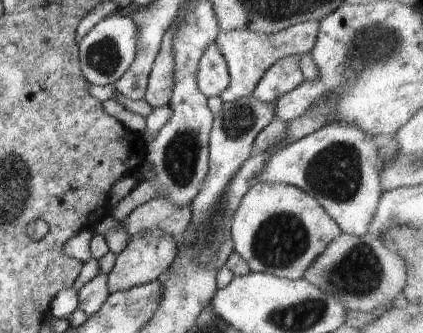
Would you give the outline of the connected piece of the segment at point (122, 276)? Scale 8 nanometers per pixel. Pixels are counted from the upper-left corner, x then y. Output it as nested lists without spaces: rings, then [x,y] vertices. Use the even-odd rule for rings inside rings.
[[[151,229],[150,232],[142,232],[134,238],[129,238],[127,247],[117,256],[115,265],[108,275],[108,292],[124,292],[130,288],[138,288],[148,282],[161,278],[164,270],[174,262],[178,244],[176,238],[169,234],[164,234],[158,229]]]

